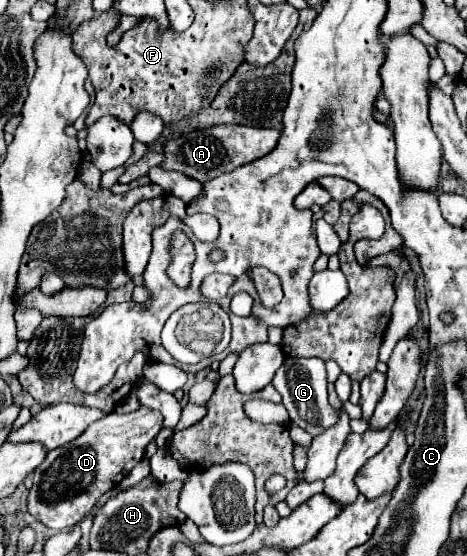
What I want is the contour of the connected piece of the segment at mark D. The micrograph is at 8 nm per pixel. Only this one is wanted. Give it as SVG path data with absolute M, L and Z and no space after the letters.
M137 409L135 413L127 413L127 415L111 413L105 415L101 421L95 421L95 425L89 425L87 431L79 435L75 441L49 451L47 459L33 473L33 487L29 491L29 513L37 521L41 521L43 525L55 531L63 531L79 523L83 515L99 501L99 497L107 493L111 487L115 487L127 475L131 463L137 465L143 459L145 447L161 431L161 423L163 423L161 413L155 413L151 409Z

